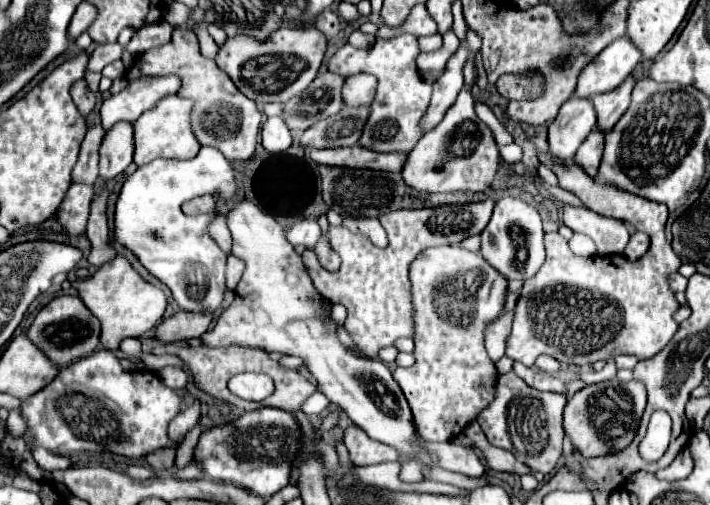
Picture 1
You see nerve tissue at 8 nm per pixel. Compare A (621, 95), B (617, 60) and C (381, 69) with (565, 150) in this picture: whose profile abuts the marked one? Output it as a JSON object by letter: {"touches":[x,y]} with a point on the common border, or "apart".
{"A":{"touches":[594,111]},"B":{"touches":[581,98]},"C":"apart"}

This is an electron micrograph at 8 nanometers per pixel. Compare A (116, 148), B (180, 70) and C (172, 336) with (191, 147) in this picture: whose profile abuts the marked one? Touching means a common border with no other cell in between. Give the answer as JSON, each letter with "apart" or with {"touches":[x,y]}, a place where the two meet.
{"A":{"touches":[133,141]},"B":{"touches":[189,117]},"C":"apart"}

